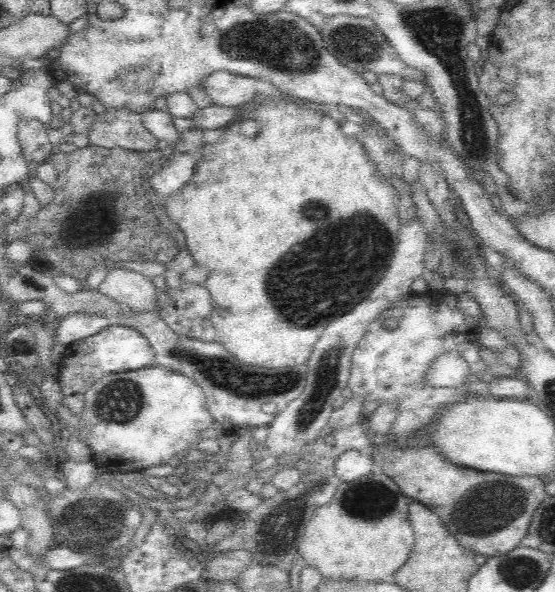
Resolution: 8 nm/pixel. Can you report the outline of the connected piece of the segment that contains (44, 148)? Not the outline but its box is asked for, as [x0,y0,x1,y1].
[16,117,53,165]

